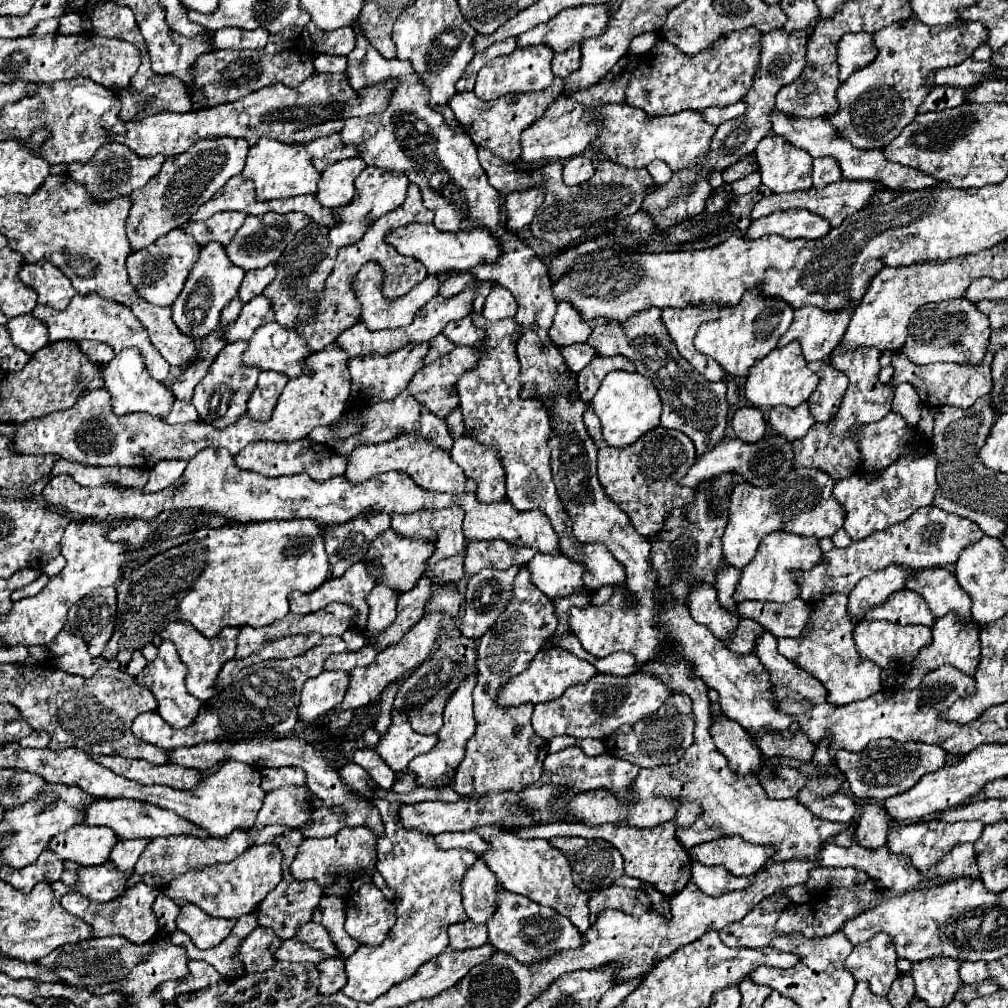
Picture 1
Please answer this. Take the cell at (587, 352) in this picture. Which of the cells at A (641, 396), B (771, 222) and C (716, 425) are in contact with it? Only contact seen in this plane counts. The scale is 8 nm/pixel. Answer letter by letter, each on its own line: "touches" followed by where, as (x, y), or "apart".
A: apart
B: apart
C: touches (591, 346)

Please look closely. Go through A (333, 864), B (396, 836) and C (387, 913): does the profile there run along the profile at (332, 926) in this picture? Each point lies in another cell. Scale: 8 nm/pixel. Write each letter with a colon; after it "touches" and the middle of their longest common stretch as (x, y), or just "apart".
A: touches (336, 896)
B: touches (352, 953)
C: touches (345, 928)

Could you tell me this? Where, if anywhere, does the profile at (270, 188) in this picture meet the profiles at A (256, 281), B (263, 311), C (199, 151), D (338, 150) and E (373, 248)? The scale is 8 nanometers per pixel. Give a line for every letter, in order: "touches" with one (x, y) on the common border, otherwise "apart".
A: apart
B: apart
C: touches (245, 160)
D: touches (312, 159)
E: apart

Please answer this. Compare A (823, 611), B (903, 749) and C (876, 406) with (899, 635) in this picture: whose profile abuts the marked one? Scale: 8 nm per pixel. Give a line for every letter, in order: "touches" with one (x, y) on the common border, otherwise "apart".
A: touches (860, 653)
B: apart
C: apart

